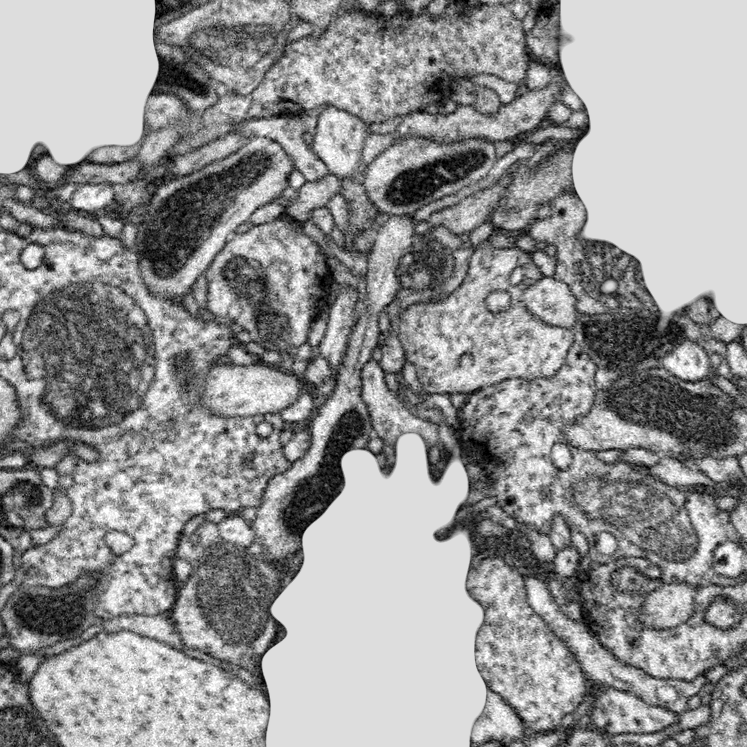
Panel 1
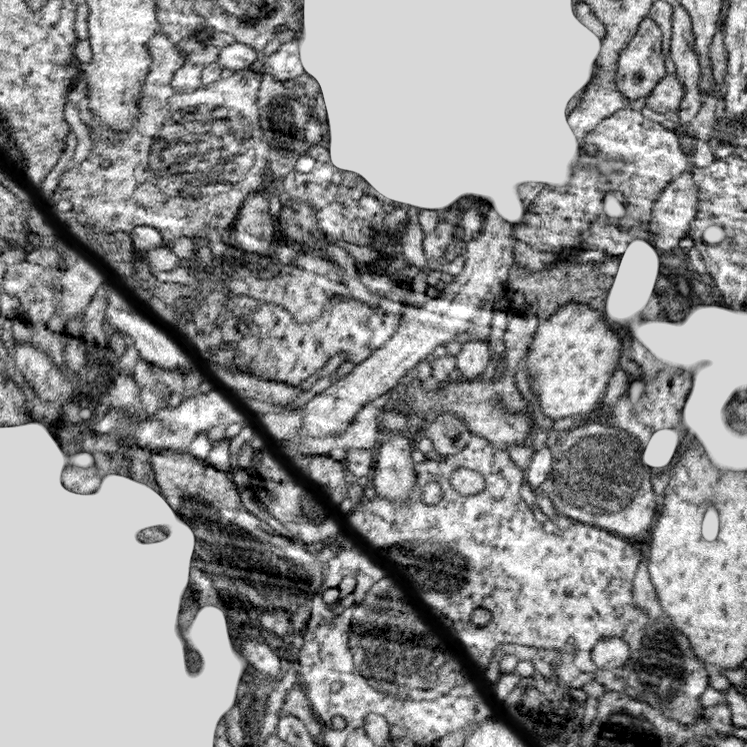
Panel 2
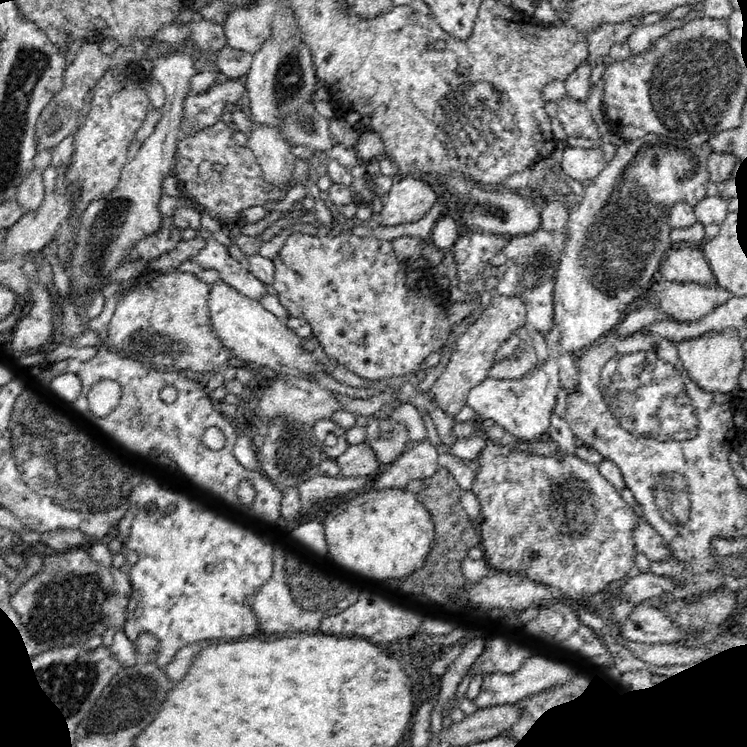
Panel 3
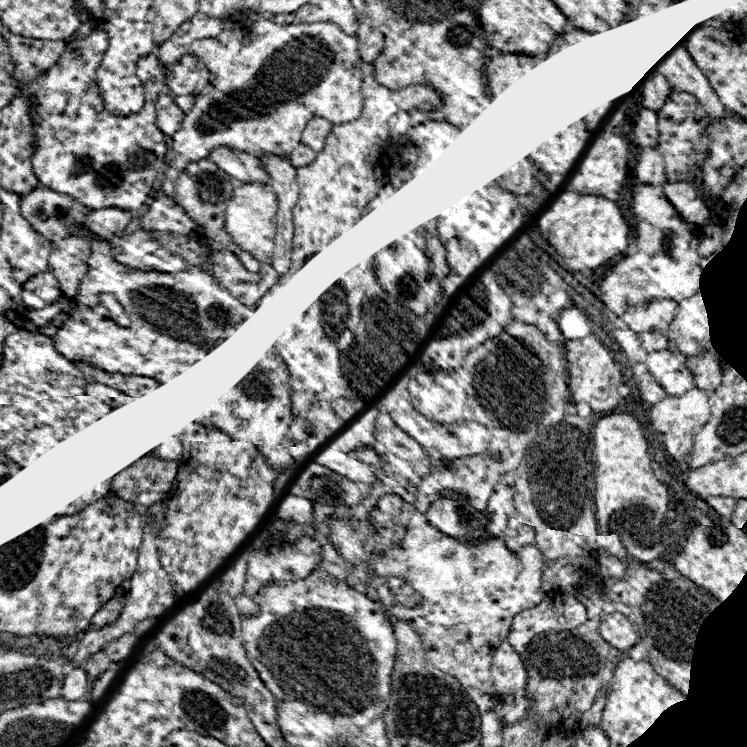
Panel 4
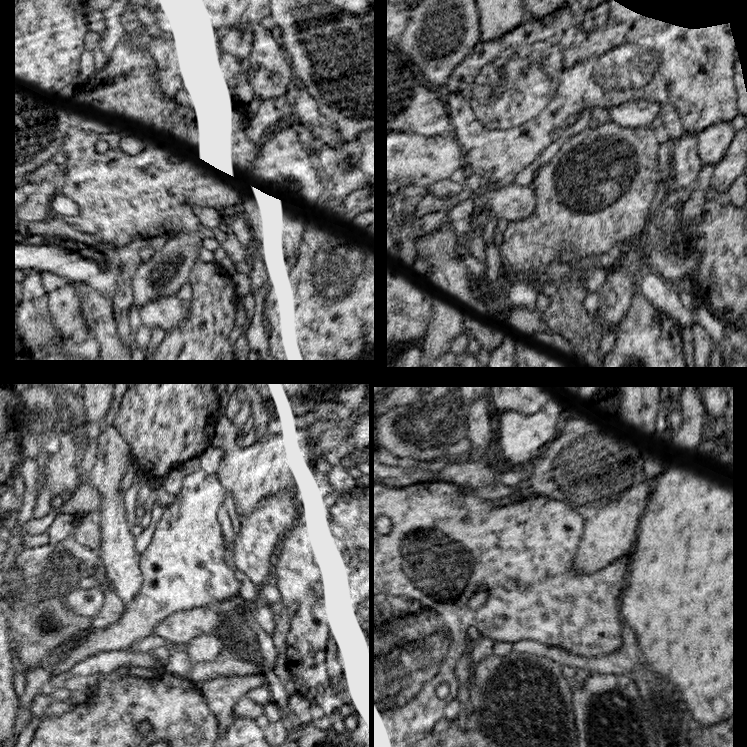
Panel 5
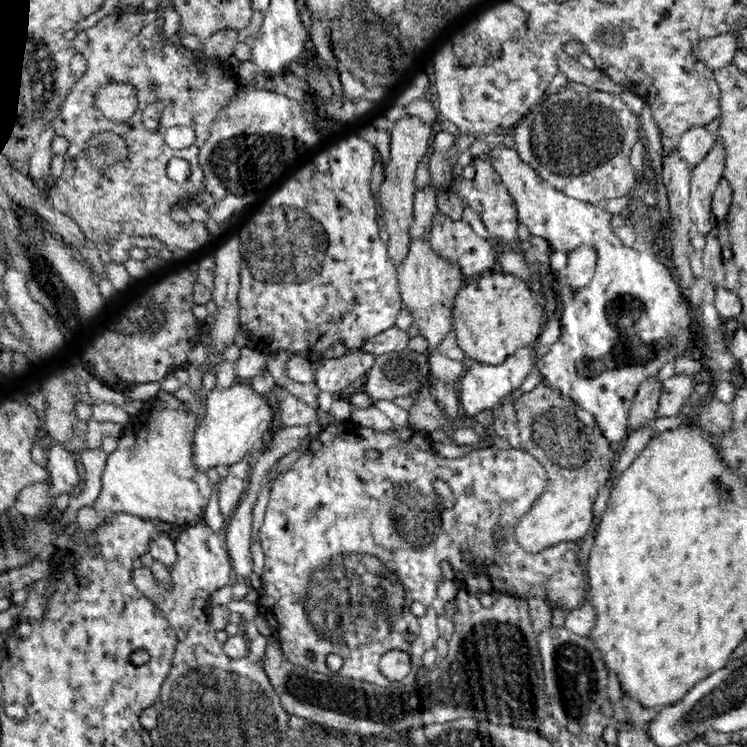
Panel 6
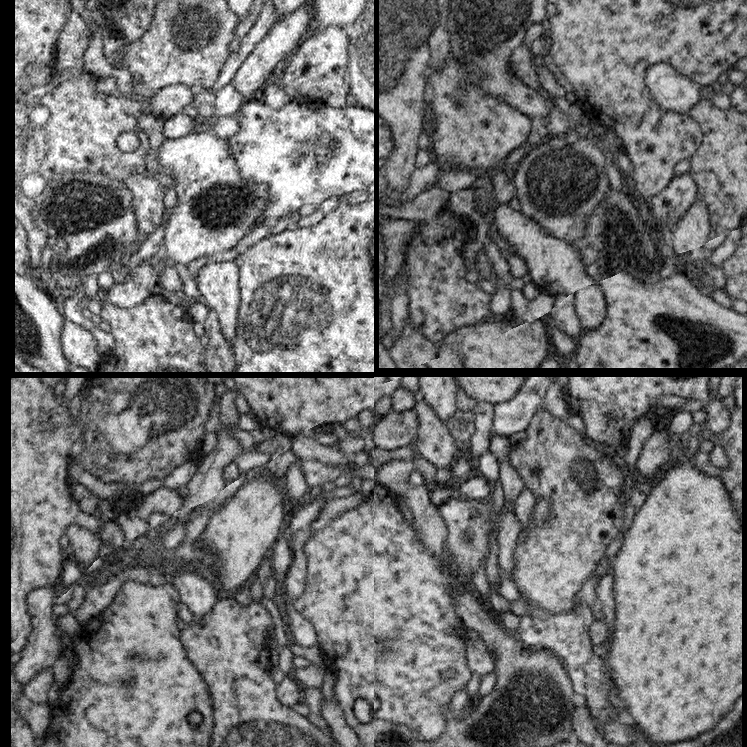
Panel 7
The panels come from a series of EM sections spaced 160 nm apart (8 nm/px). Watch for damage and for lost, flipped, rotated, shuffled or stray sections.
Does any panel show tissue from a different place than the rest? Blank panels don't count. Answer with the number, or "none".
4

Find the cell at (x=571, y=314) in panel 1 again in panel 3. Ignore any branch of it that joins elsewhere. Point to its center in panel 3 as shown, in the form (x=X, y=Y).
(x=408, y=201)

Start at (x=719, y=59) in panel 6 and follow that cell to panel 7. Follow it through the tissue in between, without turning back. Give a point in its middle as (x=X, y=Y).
(x=677, y=92)

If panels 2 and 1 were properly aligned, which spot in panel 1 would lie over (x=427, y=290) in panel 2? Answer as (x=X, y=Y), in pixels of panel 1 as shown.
(x=441, y=459)

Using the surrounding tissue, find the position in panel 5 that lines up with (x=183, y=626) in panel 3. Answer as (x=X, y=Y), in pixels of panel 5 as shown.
(x=608, y=613)

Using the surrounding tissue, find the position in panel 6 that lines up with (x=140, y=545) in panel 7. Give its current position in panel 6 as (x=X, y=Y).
(x=87, y=462)

